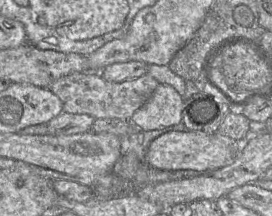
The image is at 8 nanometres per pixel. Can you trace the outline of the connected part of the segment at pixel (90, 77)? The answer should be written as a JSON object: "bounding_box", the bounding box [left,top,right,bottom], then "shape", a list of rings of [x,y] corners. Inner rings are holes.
{"bounding_box":[49,71,159,121],"shape":[[[89,71],[62,76],[49,87],[49,90],[59,97],[65,113],[87,114],[95,119],[130,121],[133,114],[150,99],[159,84],[148,73],[136,79],[116,83],[105,80],[101,72]]]}

